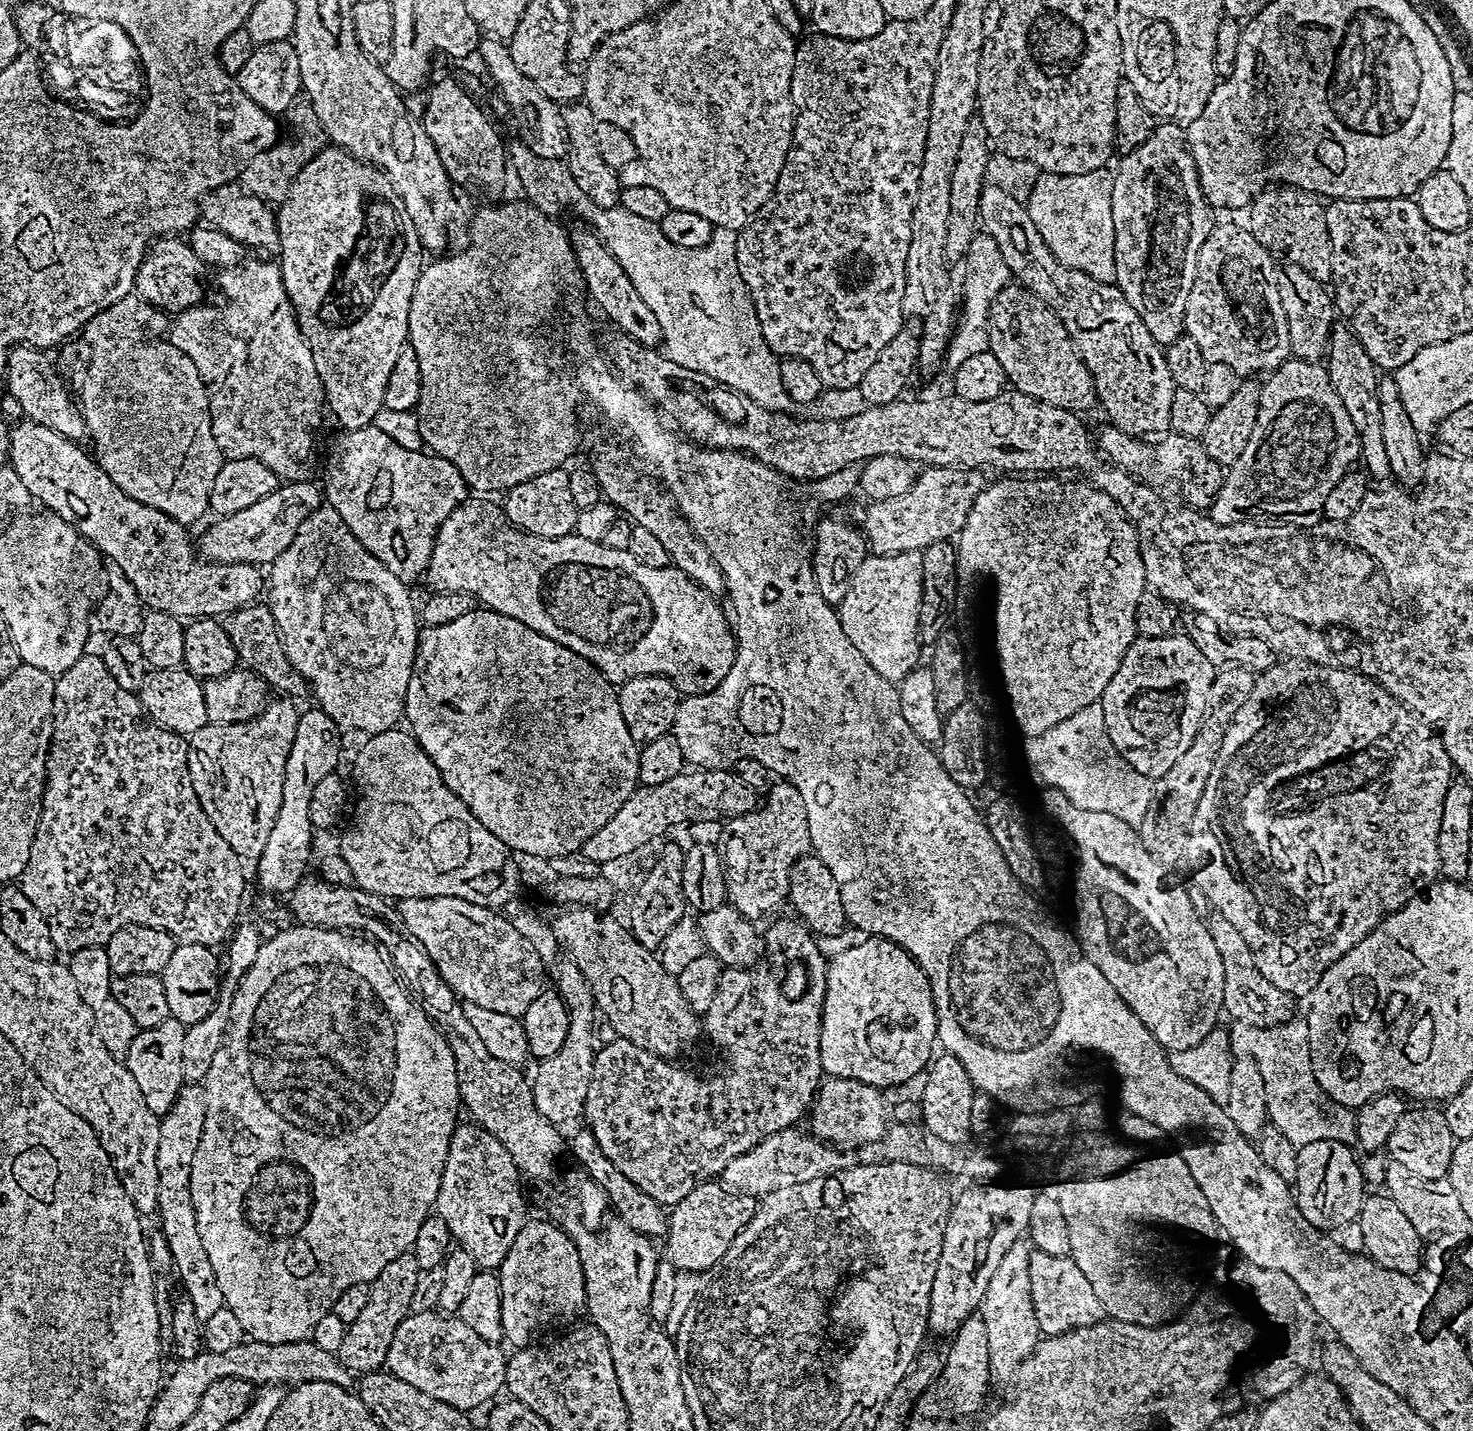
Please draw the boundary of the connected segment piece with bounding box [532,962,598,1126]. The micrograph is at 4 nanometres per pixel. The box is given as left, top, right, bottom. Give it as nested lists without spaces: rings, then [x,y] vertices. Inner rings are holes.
[[[565,962],[557,966],[555,991],[568,1007],[570,1023],[566,1042],[562,1050],[558,1050],[558,1054],[554,1054],[551,1060],[545,1060],[537,1067],[540,1069],[536,1072],[536,1080],[534,1076],[532,1093],[538,1114],[542,1114],[542,1118],[546,1118],[551,1124],[565,1126],[564,1124],[571,1125],[579,1121],[584,1114],[586,1094],[590,1090],[590,1078],[598,1051],[598,1044],[592,1041],[592,1031],[596,1028],[596,1020],[598,1021],[598,1009],[588,979],[584,977],[582,970],[578,970],[576,964]]]

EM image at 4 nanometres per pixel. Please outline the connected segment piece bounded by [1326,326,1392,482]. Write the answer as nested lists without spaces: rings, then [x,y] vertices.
[[[1347,326],[1333,329],[1326,354],[1328,381],[1336,388],[1338,398],[1342,398],[1342,406],[1346,406],[1350,422],[1354,422],[1354,430],[1358,430],[1362,464],[1368,467],[1367,475],[1372,480],[1391,481],[1390,457],[1386,454],[1386,445],[1382,440],[1382,406],[1378,402],[1381,377],[1375,362],[1370,354],[1366,354],[1366,350],[1362,350],[1362,342],[1358,342],[1356,335]]]

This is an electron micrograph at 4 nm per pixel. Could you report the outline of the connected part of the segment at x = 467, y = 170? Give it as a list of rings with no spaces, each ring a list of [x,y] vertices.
[[[440,80],[434,84],[427,89],[428,105],[424,108],[422,123],[434,150],[438,150],[438,158],[442,158],[442,166],[446,166],[446,174],[456,186],[465,184],[480,192],[498,191],[504,184],[504,175],[510,172],[506,140],[500,137],[487,114],[458,81]]]

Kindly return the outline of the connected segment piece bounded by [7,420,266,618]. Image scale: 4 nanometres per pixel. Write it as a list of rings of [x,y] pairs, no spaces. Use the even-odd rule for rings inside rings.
[[[24,420],[23,422],[15,425],[11,429],[11,436],[9,438],[9,456],[7,463],[18,473],[20,480],[26,486],[26,490],[30,490],[33,501],[41,509],[47,510],[55,514],[62,522],[69,524],[74,531],[76,531],[79,536],[84,537],[97,552],[100,553],[101,557],[105,561],[108,560],[117,568],[121,573],[119,574],[123,579],[130,582],[130,586],[134,586],[134,590],[137,595],[140,596],[140,603],[144,605],[145,609],[154,612],[164,612],[167,616],[174,616],[177,618],[227,618],[232,615],[233,612],[237,612],[239,608],[247,608],[248,605],[257,603],[259,594],[261,595],[262,589],[265,587],[266,580],[262,575],[260,577],[261,569],[255,564],[214,564],[211,563],[198,555],[197,545],[194,540],[188,537],[189,529],[183,524],[179,524],[176,520],[170,519],[168,516],[159,512],[156,508],[150,508],[138,502],[134,498],[130,498],[126,493],[124,493],[115,482],[111,480],[107,474],[100,469],[99,463],[94,462],[91,455],[88,456],[86,453],[80,449],[81,445],[72,440],[65,439],[64,436],[58,434],[47,428],[34,422],[33,420]]]

